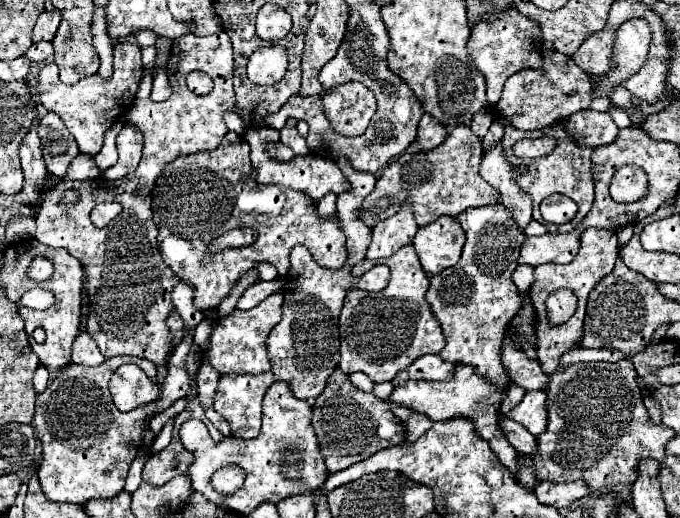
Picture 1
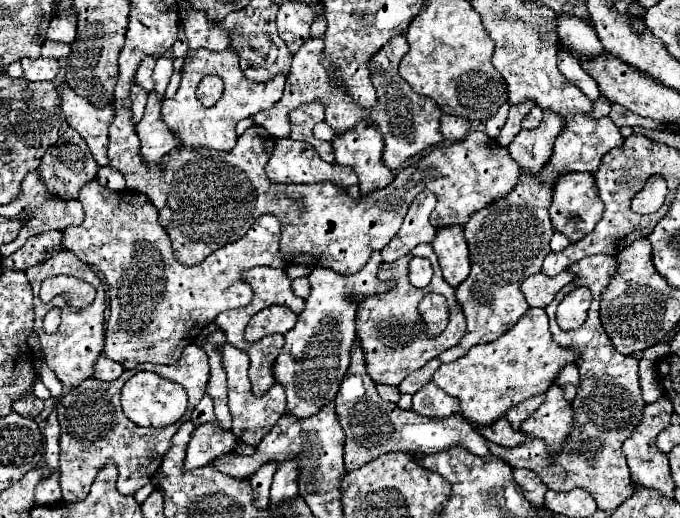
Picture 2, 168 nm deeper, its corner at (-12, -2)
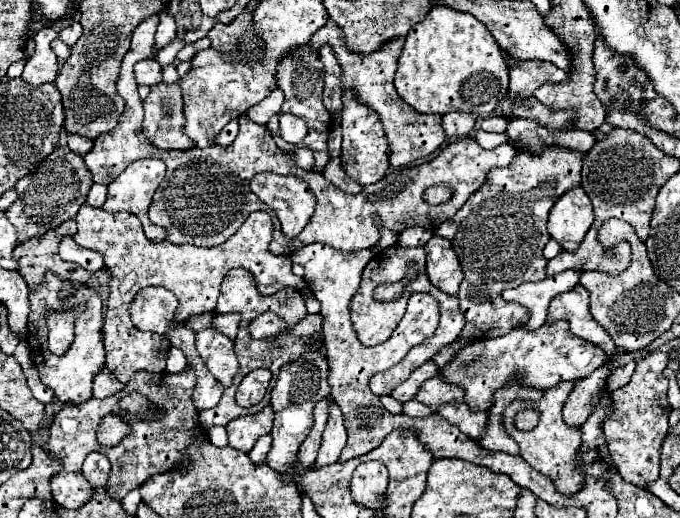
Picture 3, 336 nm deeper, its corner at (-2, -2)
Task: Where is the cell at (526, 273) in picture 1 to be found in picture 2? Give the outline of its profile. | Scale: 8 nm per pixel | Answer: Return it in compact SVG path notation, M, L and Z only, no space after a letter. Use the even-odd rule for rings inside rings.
M564 271L564 273L556 275L556 277L546 277L546 275L538 273L538 275L528 277L528 279L520 285L520 291L524 293L524 297L526 297L526 301L528 301L530 307L542 307L542 309L544 309L548 303L554 301L556 293L558 293L564 285L568 285L574 277L576 277L576 275L570 273L570 271Z

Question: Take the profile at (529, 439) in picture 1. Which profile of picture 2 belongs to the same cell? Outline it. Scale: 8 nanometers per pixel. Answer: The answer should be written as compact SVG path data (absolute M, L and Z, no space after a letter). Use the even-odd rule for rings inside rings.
M500 417L500 421L494 421L492 425L488 425L488 429L478 429L478 433L502 447L516 447L526 441L526 435L522 431L514 431L506 417Z

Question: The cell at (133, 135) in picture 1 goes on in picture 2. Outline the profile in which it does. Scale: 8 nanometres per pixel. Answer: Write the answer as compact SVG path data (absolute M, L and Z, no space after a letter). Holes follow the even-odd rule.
M150 93L144 117L136 127L142 143L140 151L146 163L156 163L162 155L170 153L174 147L180 145L180 139L164 125L164 119L160 113L162 101L164 101L162 97L156 97L156 93Z

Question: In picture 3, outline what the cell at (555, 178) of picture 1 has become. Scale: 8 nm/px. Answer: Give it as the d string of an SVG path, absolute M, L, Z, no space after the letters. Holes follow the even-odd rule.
M574 187L566 191L548 217L548 233L554 241L558 241L566 251L578 249L582 237L594 223L594 209L590 197L582 187Z

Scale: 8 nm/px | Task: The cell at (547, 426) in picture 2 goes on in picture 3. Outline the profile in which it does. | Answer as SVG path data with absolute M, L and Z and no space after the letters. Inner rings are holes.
M562 381L556 387L550 387L544 391L544 397L540 401L534 403L526 403L526 401L514 401L506 411L504 411L504 427L506 433L520 445L520 457L524 461L528 461L536 471L552 477L552 481L556 481L556 487L560 489L560 493L564 495L572 495L582 487L582 473L576 471L576 453L582 441L582 431L578 427L568 427L562 419L562 405L568 397L568 393L572 391L574 381ZM522 409L536 409L542 415L542 421L538 421L538 425L530 431L522 431L516 427L514 417L518 411Z

